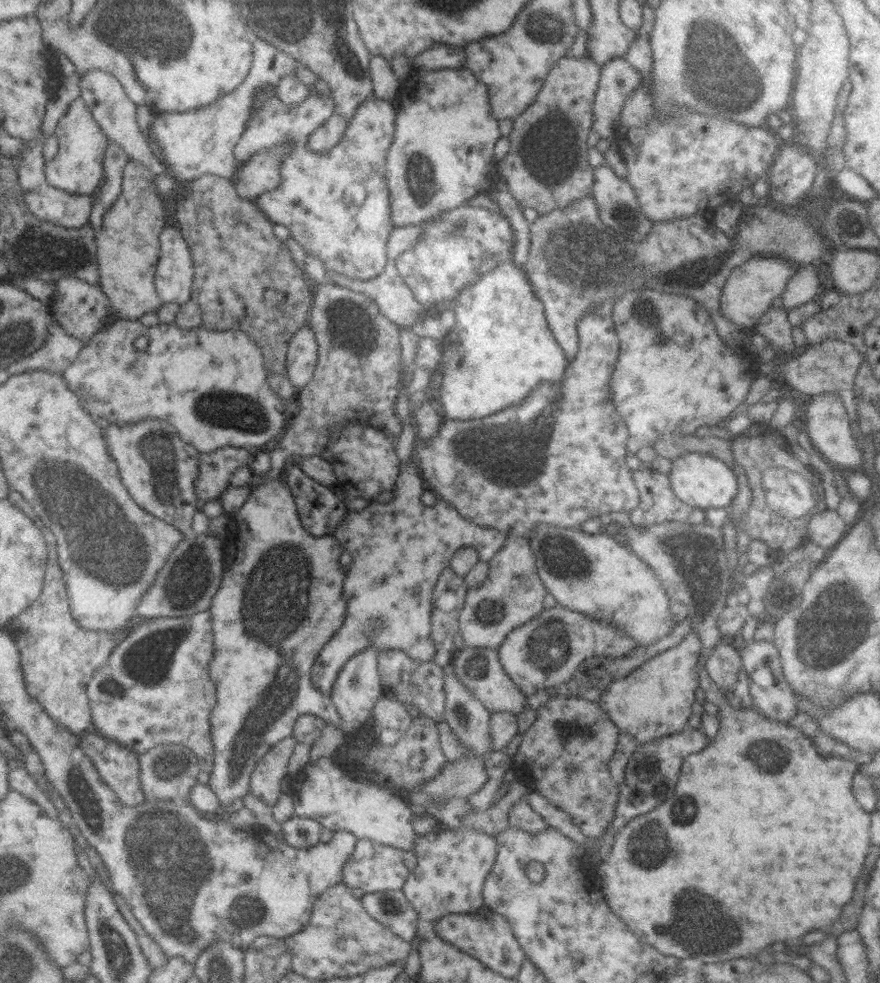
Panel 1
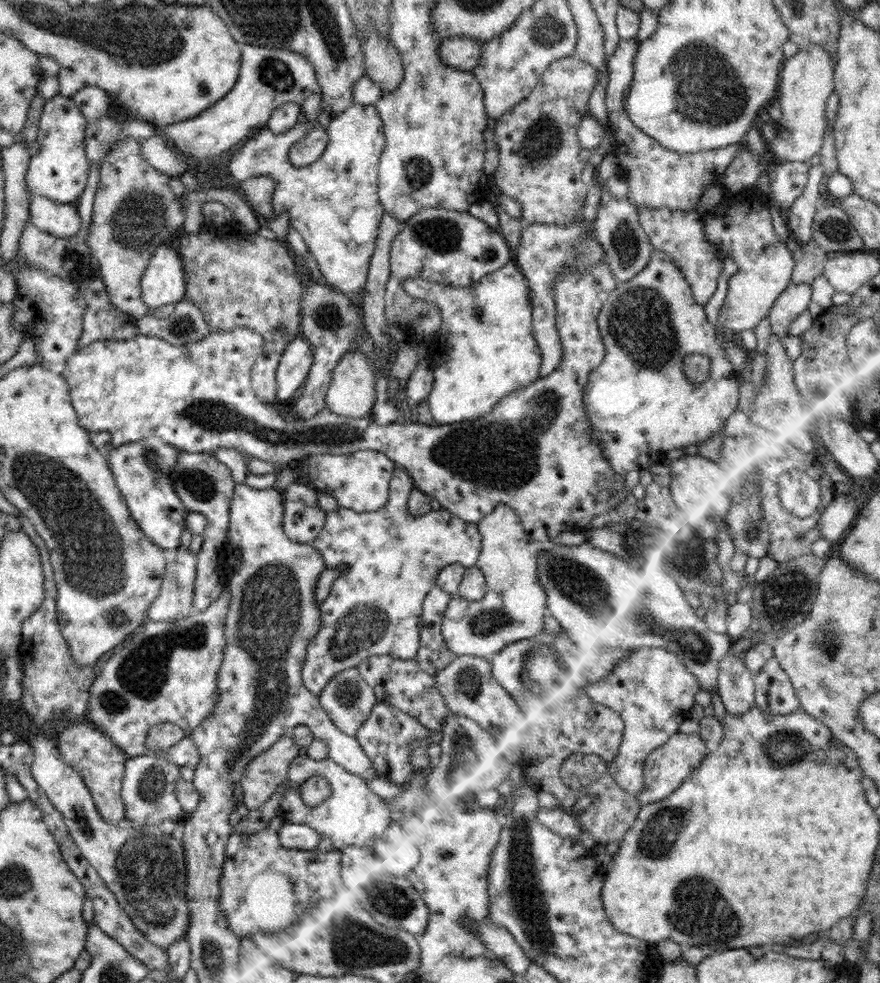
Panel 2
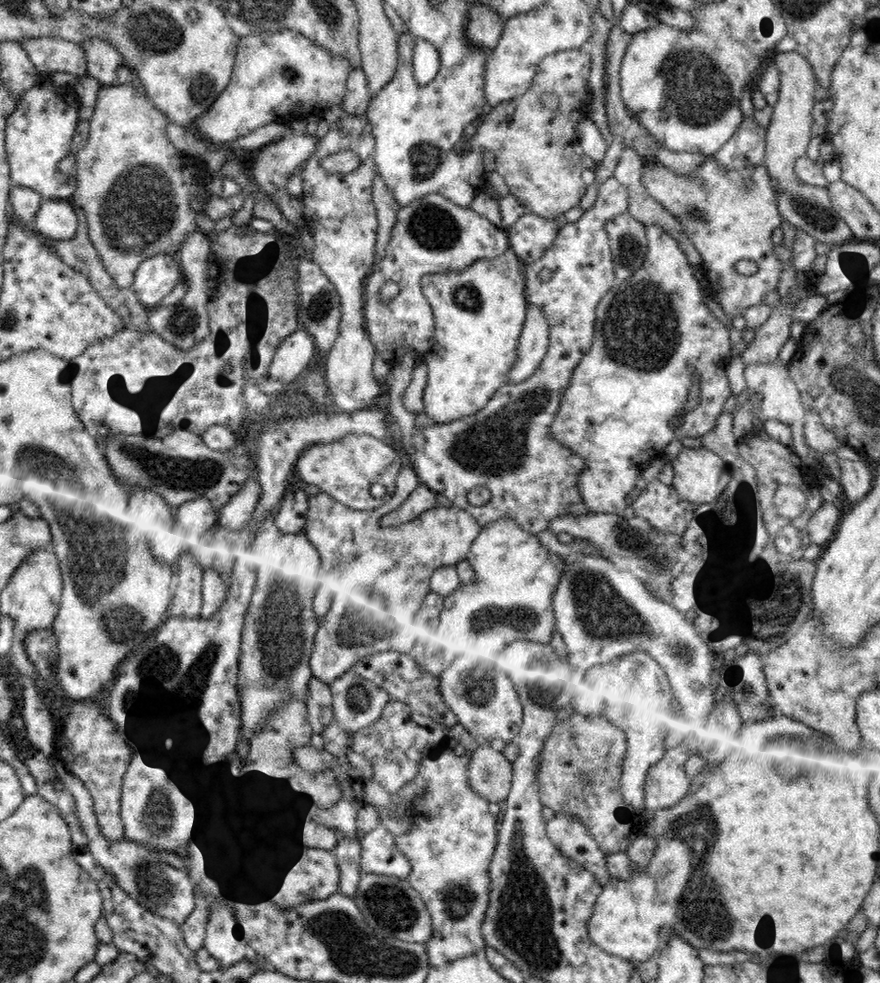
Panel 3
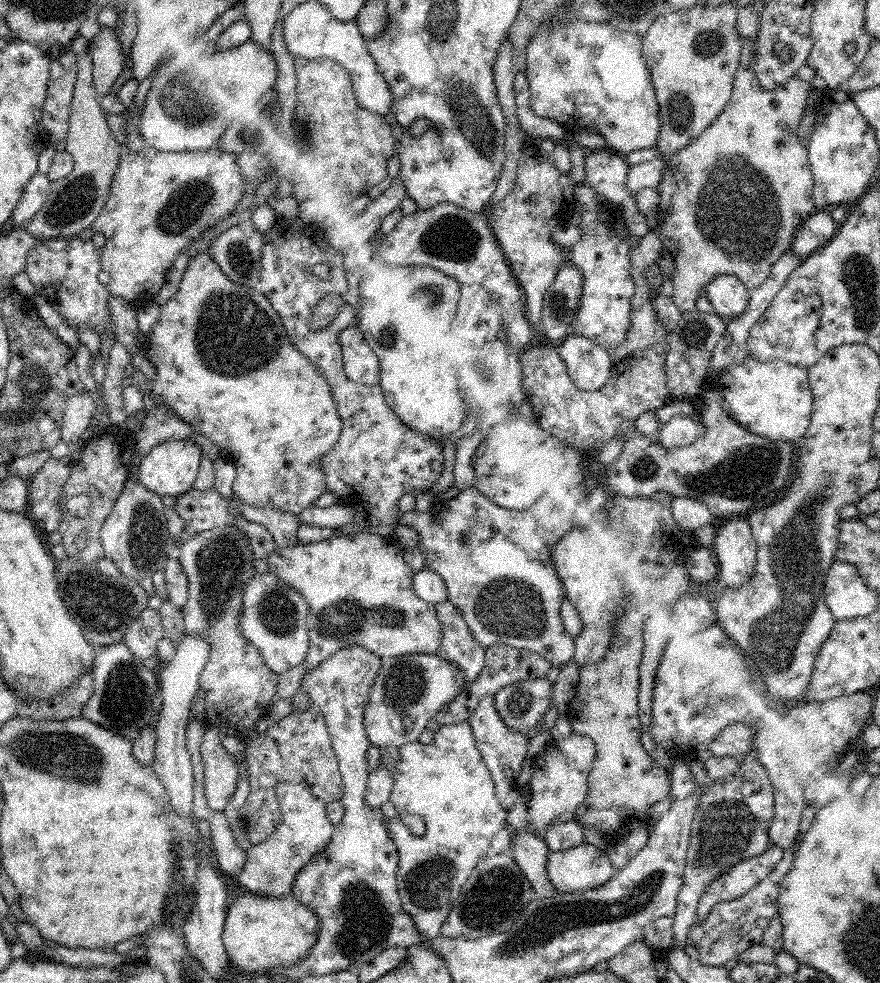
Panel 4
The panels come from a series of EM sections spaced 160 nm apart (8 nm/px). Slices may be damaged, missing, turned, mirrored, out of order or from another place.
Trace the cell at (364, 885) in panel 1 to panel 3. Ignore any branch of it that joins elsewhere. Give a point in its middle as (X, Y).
(379, 856)

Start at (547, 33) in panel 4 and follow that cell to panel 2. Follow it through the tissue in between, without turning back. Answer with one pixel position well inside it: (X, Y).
(267, 78)

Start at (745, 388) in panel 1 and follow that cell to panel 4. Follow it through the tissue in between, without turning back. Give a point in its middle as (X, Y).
(222, 361)

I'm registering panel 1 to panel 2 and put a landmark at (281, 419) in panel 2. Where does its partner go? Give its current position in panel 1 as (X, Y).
(287, 413)

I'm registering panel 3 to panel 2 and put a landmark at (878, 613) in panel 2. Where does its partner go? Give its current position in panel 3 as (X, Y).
(866, 617)

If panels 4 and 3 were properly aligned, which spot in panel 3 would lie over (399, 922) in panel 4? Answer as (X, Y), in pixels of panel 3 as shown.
(481, 929)

